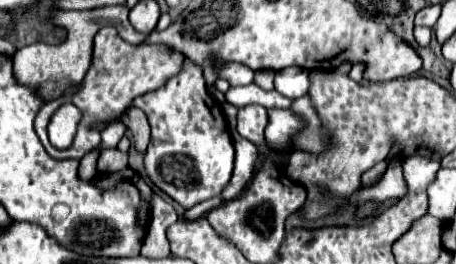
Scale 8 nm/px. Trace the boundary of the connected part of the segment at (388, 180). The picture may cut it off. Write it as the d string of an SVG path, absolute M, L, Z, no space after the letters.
M393 159L383 175L383 179L379 183L375 183L369 189L359 189L355 191L349 199L345 201L387 201L387 199L403 199L407 195L407 185L405 185L405 177L401 173L401 159Z

